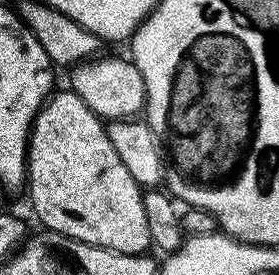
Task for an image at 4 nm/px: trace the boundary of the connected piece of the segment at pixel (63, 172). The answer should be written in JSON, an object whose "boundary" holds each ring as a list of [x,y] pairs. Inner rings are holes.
{"boundary":[[[69,88],[52,93],[47,103],[39,109],[31,125],[31,138],[27,141],[26,189],[31,189],[31,206],[52,234],[63,234],[90,246],[116,250],[122,254],[147,254],[152,249],[149,225],[142,203],[143,190],[129,176],[129,168],[121,164],[117,148],[107,135],[104,119],[94,114]]]}

